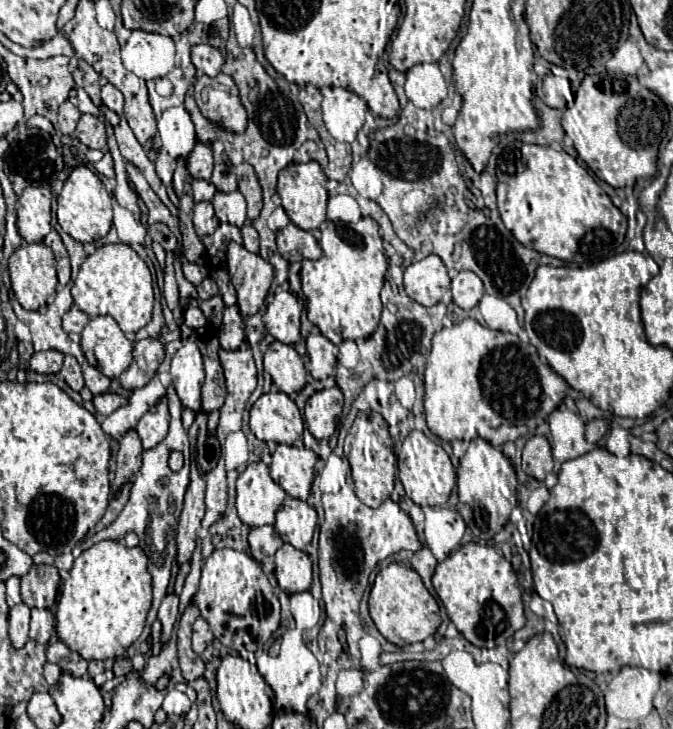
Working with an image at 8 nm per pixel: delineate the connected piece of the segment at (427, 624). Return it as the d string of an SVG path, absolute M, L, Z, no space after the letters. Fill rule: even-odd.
M392 562L390 566L382 568L374 580L372 592L370 592L370 616L380 630L380 634L398 646L422 642L424 638L432 636L440 626L440 614L438 604L434 596L426 590L422 584L422 578L412 570L410 566Z

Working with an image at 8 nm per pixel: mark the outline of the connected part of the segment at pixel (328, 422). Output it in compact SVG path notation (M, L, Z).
M334 386L330 390L314 392L306 402L306 426L316 440L330 440L342 414L342 392Z

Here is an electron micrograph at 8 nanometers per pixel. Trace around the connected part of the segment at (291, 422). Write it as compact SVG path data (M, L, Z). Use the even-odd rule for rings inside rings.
M270 390L250 408L250 430L258 440L294 446L302 438L304 422L296 402L288 394Z

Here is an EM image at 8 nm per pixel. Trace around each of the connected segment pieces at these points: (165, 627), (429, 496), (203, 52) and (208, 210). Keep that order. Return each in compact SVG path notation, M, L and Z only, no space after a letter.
M168 592L158 608L158 618L162 622L162 642L168 640L168 634L172 632L176 616L178 616L178 596L174 592Z
M412 430L404 444L402 454L398 454L398 476L404 484L406 494L420 506L442 506L448 502L450 492L456 484L456 472L450 462L450 456L444 452L444 448L436 442L432 442L424 432Z
M210 44L192 46L192 64L196 66L198 74L216 76L224 64L224 56Z
M198 202L194 206L194 228L196 228L196 234L200 238L212 234L216 228L218 228L218 218L214 214L214 208L212 208L212 202Z

